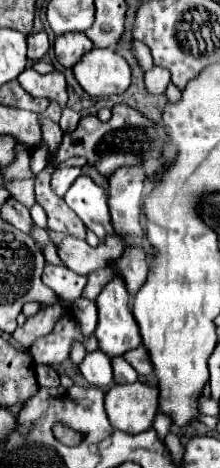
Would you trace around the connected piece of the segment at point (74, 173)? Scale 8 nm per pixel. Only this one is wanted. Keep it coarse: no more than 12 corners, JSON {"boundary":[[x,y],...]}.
{"boundary":[[61,167],[51,177],[51,189],[63,197],[81,167]]}

